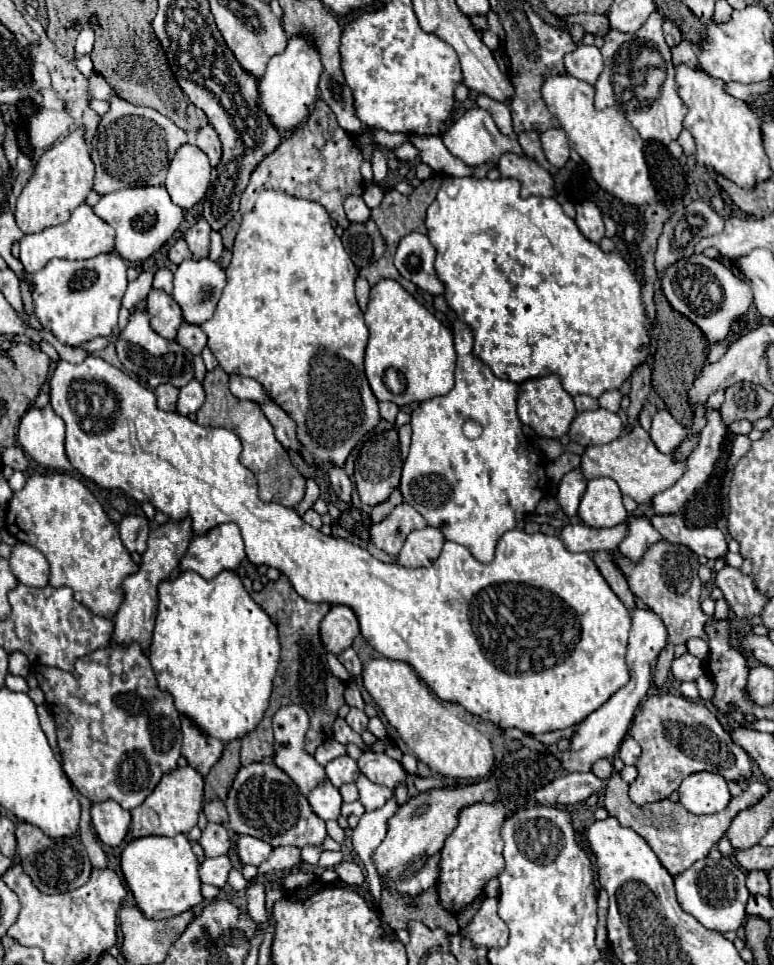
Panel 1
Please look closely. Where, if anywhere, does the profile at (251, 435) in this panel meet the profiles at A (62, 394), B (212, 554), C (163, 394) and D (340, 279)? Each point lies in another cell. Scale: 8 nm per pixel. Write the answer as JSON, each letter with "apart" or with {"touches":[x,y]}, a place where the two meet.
{"A":{"touches":[243,464]},"B":"apart","C":"apart","D":{"touches":[224,370]}}

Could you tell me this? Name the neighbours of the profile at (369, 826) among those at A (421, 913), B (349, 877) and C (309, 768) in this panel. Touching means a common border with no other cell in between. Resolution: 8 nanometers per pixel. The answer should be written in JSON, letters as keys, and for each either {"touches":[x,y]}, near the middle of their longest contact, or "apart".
{"A":{"touches":[380,895]},"B":{"touches":[364,872]},"C":"apart"}

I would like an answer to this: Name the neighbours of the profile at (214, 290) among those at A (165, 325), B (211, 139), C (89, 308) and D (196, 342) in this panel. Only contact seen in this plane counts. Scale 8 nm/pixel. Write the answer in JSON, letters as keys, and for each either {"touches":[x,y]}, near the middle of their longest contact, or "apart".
{"A":{"touches":[178,306]},"B":"apart","C":"apart","D":{"touches":[192,323]}}

